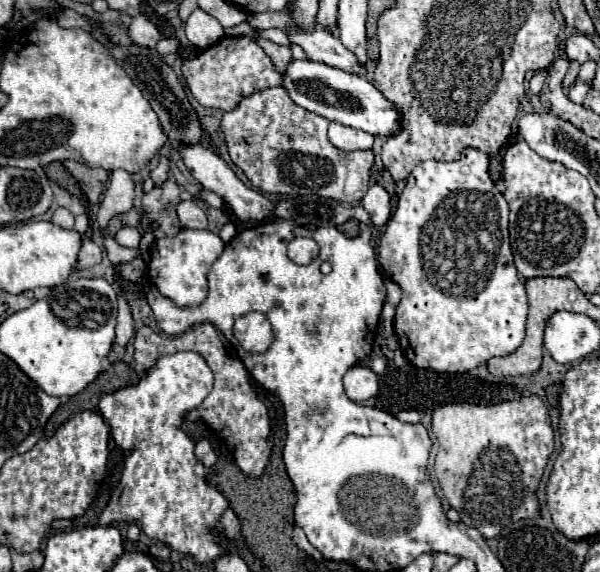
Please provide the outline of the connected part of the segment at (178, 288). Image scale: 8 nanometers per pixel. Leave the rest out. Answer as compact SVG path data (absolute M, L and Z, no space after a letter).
M181 229L173 237L157 239L150 251L147 277L159 293L171 299L177 307L185 309L185 301L205 301L207 297L207 273L213 261L223 253L225 243L209 229Z

